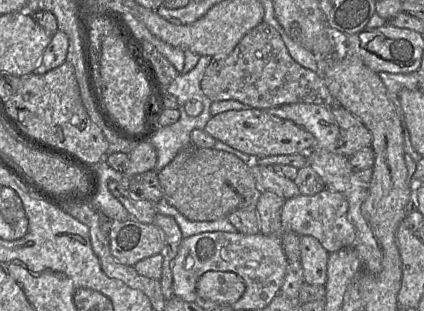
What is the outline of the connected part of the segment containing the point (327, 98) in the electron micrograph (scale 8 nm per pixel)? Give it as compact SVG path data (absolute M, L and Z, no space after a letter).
M263 21L251 29L229 55L212 58L200 86L212 102L237 100L252 108L266 109L294 103L329 108L336 105L323 76L298 64L289 54L277 30Z

